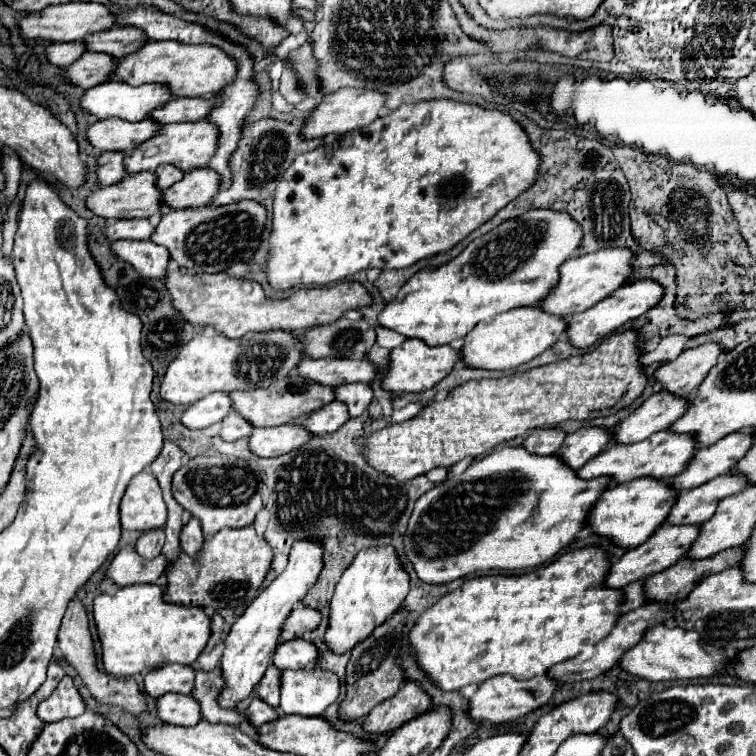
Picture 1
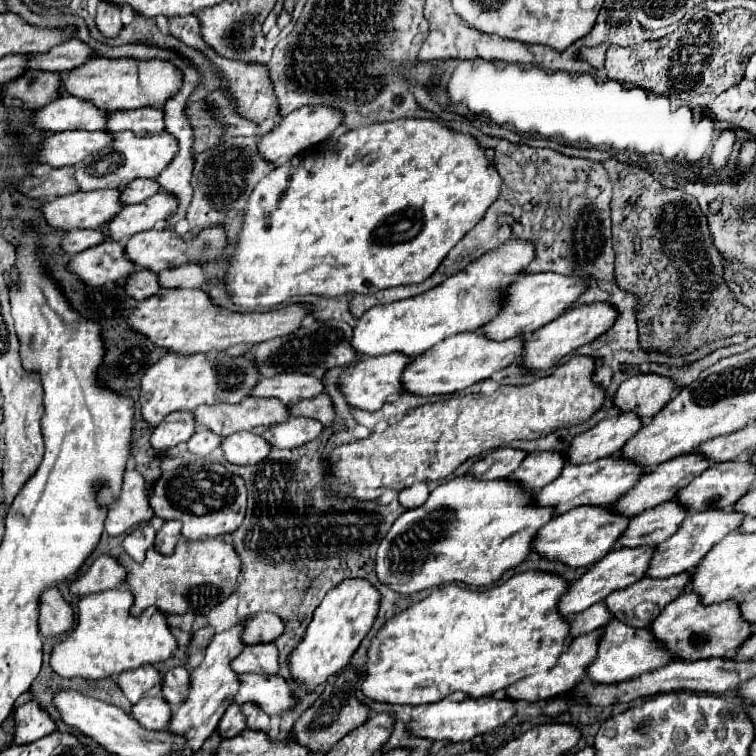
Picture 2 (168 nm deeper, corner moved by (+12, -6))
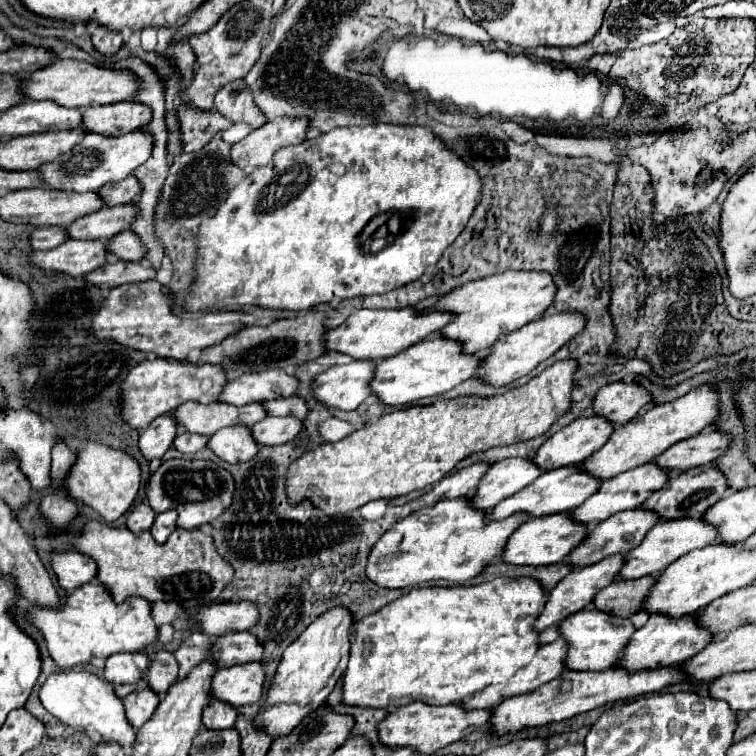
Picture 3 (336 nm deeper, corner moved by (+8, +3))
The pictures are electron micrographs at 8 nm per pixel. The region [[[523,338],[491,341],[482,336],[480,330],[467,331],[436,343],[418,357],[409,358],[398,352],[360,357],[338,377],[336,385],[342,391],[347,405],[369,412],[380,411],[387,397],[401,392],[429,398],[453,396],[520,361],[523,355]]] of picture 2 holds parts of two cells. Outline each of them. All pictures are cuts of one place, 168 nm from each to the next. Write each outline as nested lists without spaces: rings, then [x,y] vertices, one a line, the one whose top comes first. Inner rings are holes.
[[[480,330],[452,335],[433,345],[418,357],[411,358],[401,372],[401,392],[420,397],[453,396],[476,383],[487,380],[492,374],[506,369],[523,355],[524,337],[506,341],[491,341]]]
[[[398,352],[383,356],[360,357],[338,377],[336,385],[351,408],[369,412],[380,411],[387,397],[401,394],[401,384],[398,382],[402,370],[410,361],[411,358]]]

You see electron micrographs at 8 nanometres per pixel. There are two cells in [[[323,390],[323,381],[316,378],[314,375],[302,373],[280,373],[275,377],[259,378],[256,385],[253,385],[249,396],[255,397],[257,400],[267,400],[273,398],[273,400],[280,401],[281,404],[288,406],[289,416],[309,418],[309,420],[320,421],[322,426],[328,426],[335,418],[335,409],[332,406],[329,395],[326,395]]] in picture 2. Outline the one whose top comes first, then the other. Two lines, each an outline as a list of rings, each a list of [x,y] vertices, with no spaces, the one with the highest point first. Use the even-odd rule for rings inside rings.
[[[280,373],[275,377],[259,378],[256,385],[253,385],[252,391],[249,396],[257,398],[257,400],[273,400],[280,401],[281,404],[289,406],[297,401],[305,399],[312,399],[317,397],[324,390],[323,381],[316,378],[314,375],[302,373]]]
[[[324,392],[312,399],[297,401],[288,406],[289,416],[305,417],[309,420],[320,421],[322,426],[328,426],[335,418],[335,409]]]

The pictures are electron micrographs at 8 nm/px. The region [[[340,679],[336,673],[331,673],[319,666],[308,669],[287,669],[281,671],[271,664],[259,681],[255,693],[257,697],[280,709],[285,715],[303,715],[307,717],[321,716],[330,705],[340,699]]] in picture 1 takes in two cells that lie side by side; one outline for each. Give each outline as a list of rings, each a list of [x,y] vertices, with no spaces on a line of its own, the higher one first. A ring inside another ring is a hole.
[[[271,664],[266,669],[262,680],[259,681],[257,688],[255,688],[255,693],[257,693],[257,697],[272,705],[277,709],[280,709],[281,704],[281,672],[275,667],[275,665]]]
[[[319,666],[281,671],[280,713],[321,716],[340,699],[340,679]]]

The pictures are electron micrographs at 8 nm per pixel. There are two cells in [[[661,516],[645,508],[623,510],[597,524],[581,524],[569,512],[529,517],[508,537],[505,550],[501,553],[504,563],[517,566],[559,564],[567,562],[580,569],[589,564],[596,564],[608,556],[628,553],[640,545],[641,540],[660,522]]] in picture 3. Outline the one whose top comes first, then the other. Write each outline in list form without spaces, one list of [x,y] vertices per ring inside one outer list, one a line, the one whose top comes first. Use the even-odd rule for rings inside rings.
[[[641,507],[633,510],[623,510],[623,512],[616,513],[615,516],[610,516],[607,520],[591,524],[586,540],[571,552],[571,556],[568,556],[565,562],[574,566],[575,569],[580,569],[589,564],[596,564],[596,562],[604,560],[608,556],[618,553],[628,553],[630,550],[636,548],[637,545],[640,545],[641,540],[644,540],[648,532],[660,520],[661,516],[657,515],[656,512]]]
[[[569,512],[547,514],[546,516],[529,517],[508,537],[505,550],[501,553],[504,563],[517,566],[551,565],[565,562],[576,547],[586,540],[590,525],[576,522]]]

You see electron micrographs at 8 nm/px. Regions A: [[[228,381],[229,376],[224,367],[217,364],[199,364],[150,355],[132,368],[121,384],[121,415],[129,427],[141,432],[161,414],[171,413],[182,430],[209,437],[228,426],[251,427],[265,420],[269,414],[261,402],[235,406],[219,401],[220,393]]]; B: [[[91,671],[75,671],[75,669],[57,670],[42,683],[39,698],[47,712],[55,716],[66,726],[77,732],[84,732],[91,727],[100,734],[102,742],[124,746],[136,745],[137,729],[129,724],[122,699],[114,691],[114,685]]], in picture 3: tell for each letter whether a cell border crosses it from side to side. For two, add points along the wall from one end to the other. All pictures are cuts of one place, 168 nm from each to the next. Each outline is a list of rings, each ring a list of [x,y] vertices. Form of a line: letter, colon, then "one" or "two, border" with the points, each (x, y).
A: two, border (218, 401), (202, 403), (199, 400), (188, 400), (170, 412)
B: one

